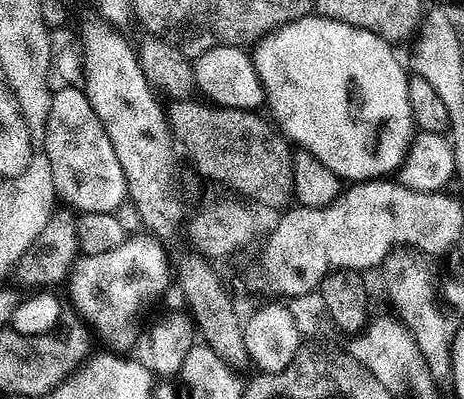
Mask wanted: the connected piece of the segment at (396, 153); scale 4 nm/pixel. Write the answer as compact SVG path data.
M298 17L295 21L288 21L287 24L268 33L266 37L262 38L261 43L254 46L255 74L258 75L260 83L263 84L265 105L266 108L271 108L272 114L270 113L270 116L277 122L278 128L295 145L299 144L300 150L311 153L344 182L358 183L386 178L402 166L403 159L407 155L407 147L411 143L416 123L411 114L411 103L407 90L408 74L403 74L403 65L395 58L395 53L391 49L394 49L392 42L386 41L384 37L373 35L373 31L353 27L349 23L338 21L332 17Z

